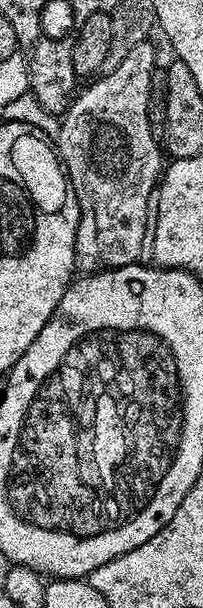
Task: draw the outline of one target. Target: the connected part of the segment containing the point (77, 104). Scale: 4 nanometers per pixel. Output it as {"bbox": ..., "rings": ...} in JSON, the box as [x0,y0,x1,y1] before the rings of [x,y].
{"bbox":[58,41,162,272],"rings":[[[147,41],[130,48],[130,52],[126,52],[126,60],[122,60],[118,68],[101,73],[95,80],[89,81],[85,85],[89,86],[85,90],[83,87],[73,97],[62,115],[64,123],[60,126],[58,153],[80,205],[76,264],[84,272],[131,266],[139,259],[136,257],[146,250],[146,239],[150,234],[150,207],[154,202],[154,191],[162,177],[162,146],[148,119],[152,74],[158,69],[156,50],[152,45],[151,41]]]}

